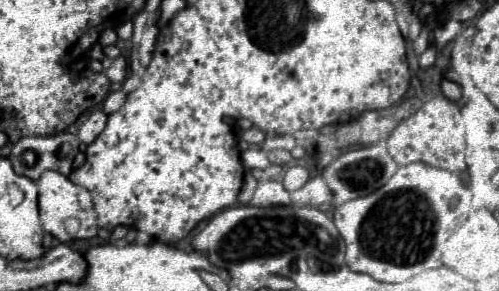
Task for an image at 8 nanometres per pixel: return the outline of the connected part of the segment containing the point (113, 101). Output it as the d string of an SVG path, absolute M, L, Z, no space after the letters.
M111 91L111 93L107 95L105 103L103 103L103 111L109 115L109 113L121 109L123 103L125 103L125 93L123 93L123 91Z

